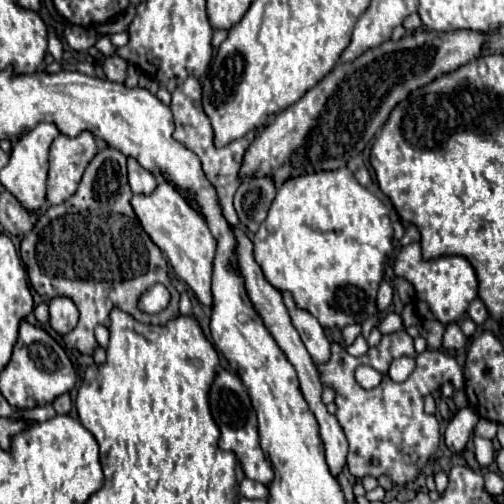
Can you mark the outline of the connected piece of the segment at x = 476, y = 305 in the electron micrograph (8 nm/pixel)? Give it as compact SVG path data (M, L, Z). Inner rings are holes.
M476 298L468 308L468 318L472 318L476 324L482 324L486 320L486 316L488 316L488 312L486 312L484 302L480 298Z

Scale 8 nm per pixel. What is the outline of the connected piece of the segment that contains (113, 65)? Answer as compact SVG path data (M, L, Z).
M110 56L102 62L104 74L110 82L124 82L126 80L126 60L122 60L120 56Z

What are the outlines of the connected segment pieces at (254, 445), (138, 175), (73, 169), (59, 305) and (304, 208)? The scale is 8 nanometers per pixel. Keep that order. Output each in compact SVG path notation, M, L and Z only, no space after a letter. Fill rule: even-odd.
M226 370L218 372L218 376L212 384L212 390L210 390L210 410L212 410L214 422L218 424L218 428L222 432L220 434L220 448L222 450L232 450L238 456L246 478L262 482L262 484L268 486L274 478L274 472L272 472L272 466L268 464L268 460L266 460L266 456L260 448L260 442L258 442L256 412L252 408L250 396L248 396L242 380L236 374L230 374Z
M128 158L128 182L134 194L144 194L144 196L152 194L158 186L156 176L150 170L142 168L134 158Z
M80 132L76 138L58 134L50 146L50 172L48 172L48 202L62 204L68 200L78 182L96 156L98 148L92 132Z
M58 296L50 300L50 326L58 334L68 334L78 324L78 308L70 298Z
M348 168L320 170L286 180L278 188L266 220L254 234L254 256L268 282L278 290L292 292L296 304L312 312L324 328L344 328L352 322L364 322L376 312L376 292L391 251L388 208L370 190L360 186Z

